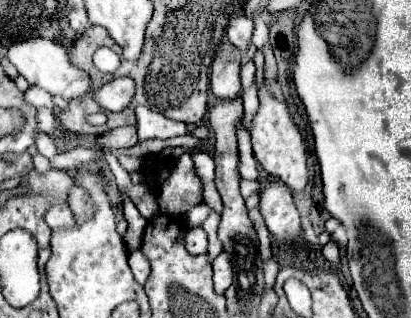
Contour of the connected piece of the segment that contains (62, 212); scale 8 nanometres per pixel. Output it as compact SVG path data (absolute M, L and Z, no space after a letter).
M67 202L53 204L53 206L47 210L45 218L47 218L47 224L49 224L53 230L57 230L57 228L71 228L71 226L75 224L73 214L71 214Z

